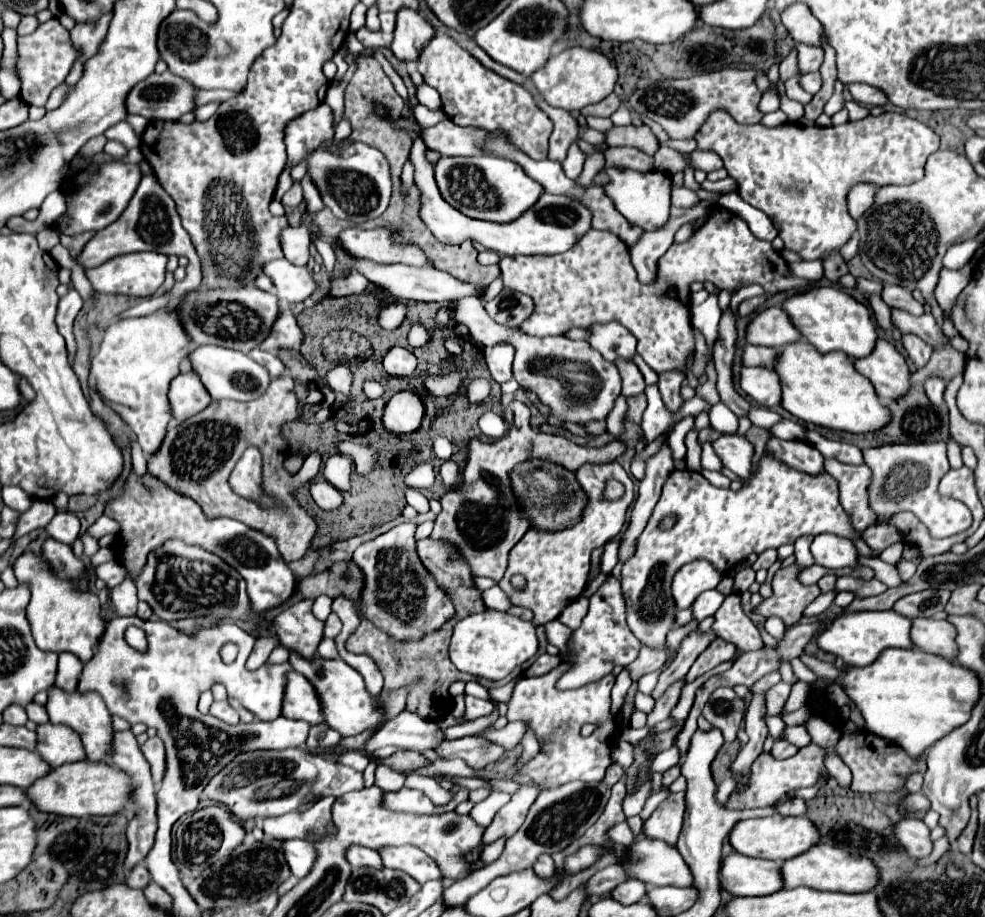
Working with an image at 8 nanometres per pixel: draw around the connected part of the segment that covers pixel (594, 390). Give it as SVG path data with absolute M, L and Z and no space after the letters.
M461 298L461 302L451 302L451 306L455 308L455 320L465 324L469 328L470 335L483 346L495 346L499 342L507 342L515 348L515 368L513 368L513 378L519 382L521 390L525 392L533 392L537 396L537 400L541 404L545 404L549 408L549 416L545 418L549 426L555 428L563 428L565 422L573 422L579 426L585 426L593 420L605 420L607 414L613 410L613 404L617 400L617 396L621 394L621 376L615 364L605 362L605 358L601 358L601 354L597 354L587 342L575 342L569 340L565 336L529 336L525 332L521 332L519 328L509 328L509 326L501 326L497 322L493 322L485 308L481 306L479 298Z

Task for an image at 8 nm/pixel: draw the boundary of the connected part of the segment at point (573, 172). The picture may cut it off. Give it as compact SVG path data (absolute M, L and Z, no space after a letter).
M573 142L573 146L569 148L569 156L567 156L567 160L563 162L563 170L565 170L565 174L567 174L571 180L579 178L585 158L587 158L587 156L581 152L579 144L577 144L577 142Z

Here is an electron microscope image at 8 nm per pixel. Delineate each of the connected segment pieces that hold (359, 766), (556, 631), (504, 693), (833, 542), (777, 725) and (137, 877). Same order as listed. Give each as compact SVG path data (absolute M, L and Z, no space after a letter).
M347 752L347 754L339 756L337 760L341 764L345 764L345 766L351 766L353 770L359 770L359 772L363 772L367 768L367 764L369 764L369 760L363 754L359 754L359 752Z
M553 620L553 622L545 624L545 630L547 630L547 640L549 640L549 644L553 644L553 646L557 646L561 652L565 652L571 630L565 628L559 620Z
M515 680L503 686L497 688L491 688L491 690L489 690L491 698L493 698L493 700L501 700L501 702L507 703L513 691L513 684L515 684Z
M817 534L813 538L811 554L815 564L825 568L843 568L843 566L857 566L857 550L855 546L841 536L835 534Z
M767 714L767 728L769 728L769 734L777 740L779 734L781 734L781 730L785 728L785 724L783 724L783 720L779 716L769 716Z
M141 862L141 864L137 864L137 866L133 868L133 872L127 876L127 886L131 886L131 888L145 888L145 886L149 884L149 880L151 880L151 874L149 874L147 866Z

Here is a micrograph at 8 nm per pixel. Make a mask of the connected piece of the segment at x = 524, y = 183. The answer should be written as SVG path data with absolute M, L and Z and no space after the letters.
M499 156L441 158L441 162L437 162L435 166L435 178L443 200L447 200L455 210L475 220L487 220L499 224L517 220L545 192L543 186L533 178L529 178L517 162Z

